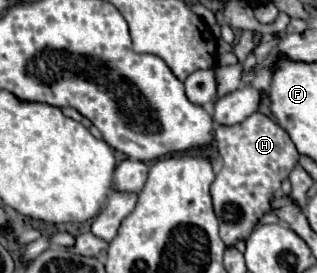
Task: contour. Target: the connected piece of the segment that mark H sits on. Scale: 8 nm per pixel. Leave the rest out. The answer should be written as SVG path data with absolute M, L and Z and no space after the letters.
M254 112L244 122L234 126L218 126L214 132L220 152L222 168L212 182L210 194L214 212L220 222L220 238L226 246L234 246L238 240L246 240L260 218L270 210L270 202L282 186L282 180L298 166L298 150L288 132L272 118Z

